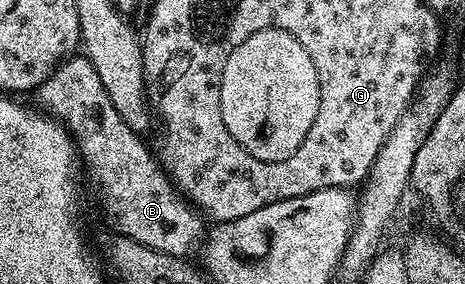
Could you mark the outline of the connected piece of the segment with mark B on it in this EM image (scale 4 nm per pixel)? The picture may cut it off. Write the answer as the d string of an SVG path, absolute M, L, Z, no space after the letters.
M82 53L72 54L56 67L54 73L37 88L38 106L52 119L63 124L71 133L77 148L78 158L85 168L85 175L91 178L93 186L99 190L99 203L105 214L111 218L116 232L149 249L157 249L161 253L169 253L178 259L187 259L198 252L205 238L204 216L199 208L189 202L183 192L171 182L170 175L163 169L163 164L142 143L140 132L135 131L113 109L113 101L109 101L109 93L105 93L105 85L101 85L101 77L97 77L97 69Z

